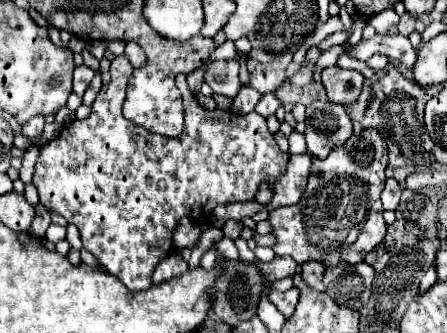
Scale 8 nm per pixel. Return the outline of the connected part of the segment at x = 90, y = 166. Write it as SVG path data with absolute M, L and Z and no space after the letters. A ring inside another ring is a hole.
M118 56L112 60L112 66L110 66L110 74L112 74L112 80L108 84L102 86L100 94L96 96L94 104L92 104L92 114L86 118L86 120L72 120L70 124L66 124L60 134L48 142L42 150L40 150L40 156L38 156L38 162L36 162L36 172L34 172L34 184L40 192L40 202L48 208L48 210L54 210L58 214L62 214L70 224L78 226L80 230L80 236L82 236L82 244L88 252L94 254L94 258L110 272L114 274L130 292L142 292L142 290L148 290L152 286L152 272L156 268L156 264L168 256L172 250L174 250L174 244L172 244L172 234L178 226L178 222L184 218L184 216L190 216L192 220L198 220L200 212L204 214L212 214L212 210L220 204L230 204L230 202L246 202L246 200L254 200L254 194L258 190L258 184L262 180L276 180L280 174L284 174L284 168L288 164L288 154L284 154L274 136L268 132L266 128L266 118L256 114L256 112L250 112L250 114L234 114L234 112L226 112L226 110L206 110L198 104L196 96L190 92L188 84L186 84L186 76L180 74L176 76L176 86L178 90L182 92L182 98L184 98L184 110L186 110L186 124L184 124L184 132L180 134L180 138L164 138L164 136L156 136L152 132L146 132L144 128L132 124L130 120L126 120L122 116L122 104L126 100L126 86L128 86L128 78L130 74L134 72L134 66L130 64L130 60L126 56Z

